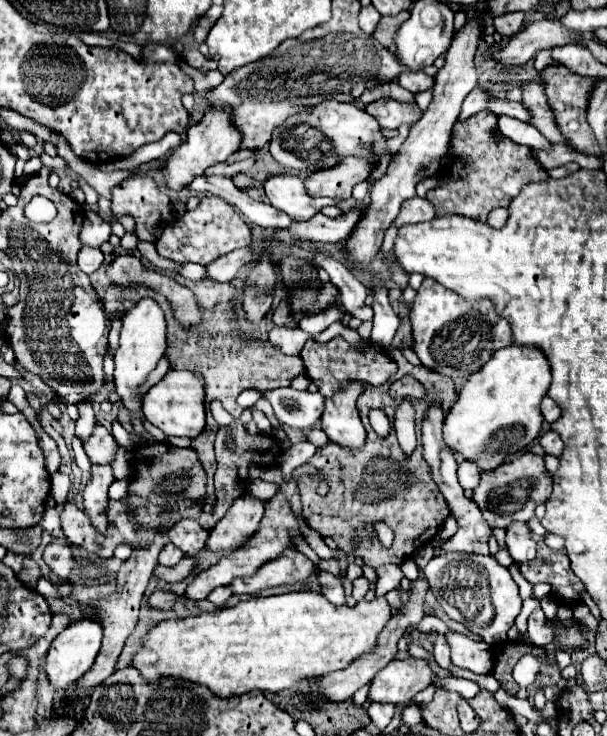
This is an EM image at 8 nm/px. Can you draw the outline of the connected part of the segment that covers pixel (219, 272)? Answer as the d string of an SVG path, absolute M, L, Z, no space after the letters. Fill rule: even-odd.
M239 248L239 250L233 250L231 254L225 254L221 258L217 258L215 262L207 264L205 266L205 278L209 280L215 280L215 282L231 282L235 278L235 274L257 260L257 252L251 250L251 248Z

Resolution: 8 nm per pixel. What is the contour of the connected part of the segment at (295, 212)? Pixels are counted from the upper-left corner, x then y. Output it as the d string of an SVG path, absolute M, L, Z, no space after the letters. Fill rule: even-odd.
M277 174L265 182L265 192L271 204L291 216L293 222L305 222L313 218L323 206L336 205L331 198L309 198L303 180L291 174Z

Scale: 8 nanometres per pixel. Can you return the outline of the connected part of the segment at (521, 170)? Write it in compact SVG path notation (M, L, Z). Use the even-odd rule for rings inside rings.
M481 110L475 116L467 118L465 122L457 122L453 126L453 156L447 164L469 164L469 170L465 168L463 178L455 180L445 180L441 186L433 188L427 192L427 200L433 202L437 216L447 216L447 214L459 214L467 216L479 222L485 222L489 212L499 206L499 200L503 198L503 208L509 206L509 202L523 190L523 186L531 182L543 182L547 180L547 170L539 166L535 154L531 148L517 144L509 138L505 138L497 130L497 116L489 110ZM471 164L481 166L487 164L487 172L481 168L471 168Z

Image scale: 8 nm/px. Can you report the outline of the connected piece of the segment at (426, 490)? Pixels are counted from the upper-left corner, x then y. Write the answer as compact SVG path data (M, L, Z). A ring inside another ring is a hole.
M389 348L389 352L391 352L393 360L397 362L399 372L383 386L377 386L377 388L367 386L365 394L359 398L359 412L361 412L361 418L363 418L363 424L367 430L365 446L361 446L359 450L347 450L339 444L327 444L323 450L315 452L315 456L309 462L315 464L319 468L319 472L325 476L325 480L329 484L327 496L317 494L317 484L319 484L317 474L301 476L301 480L299 480L305 522L315 532L319 532L319 536L323 536L323 538L331 536L345 554L363 558L365 564L371 568L377 568L381 564L401 564L415 550L431 544L433 538L437 536L439 526L449 516L447 502L443 500L441 492L437 490L437 484L431 480L427 462L421 458L421 442L415 448L411 458L401 458L397 462L379 458L373 454L375 446L393 448L395 440L391 438L391 442L387 442L373 432L369 418L367 418L369 410L379 408L393 420L393 412L395 412L399 400L393 400L389 396L389 386L391 386L391 382L395 382L403 376L413 376L413 364L409 364L403 358L403 354L399 354L399 350ZM375 522L385 522L393 530L395 538L389 548L383 546L375 534L369 534L365 530L365 524L373 526Z

